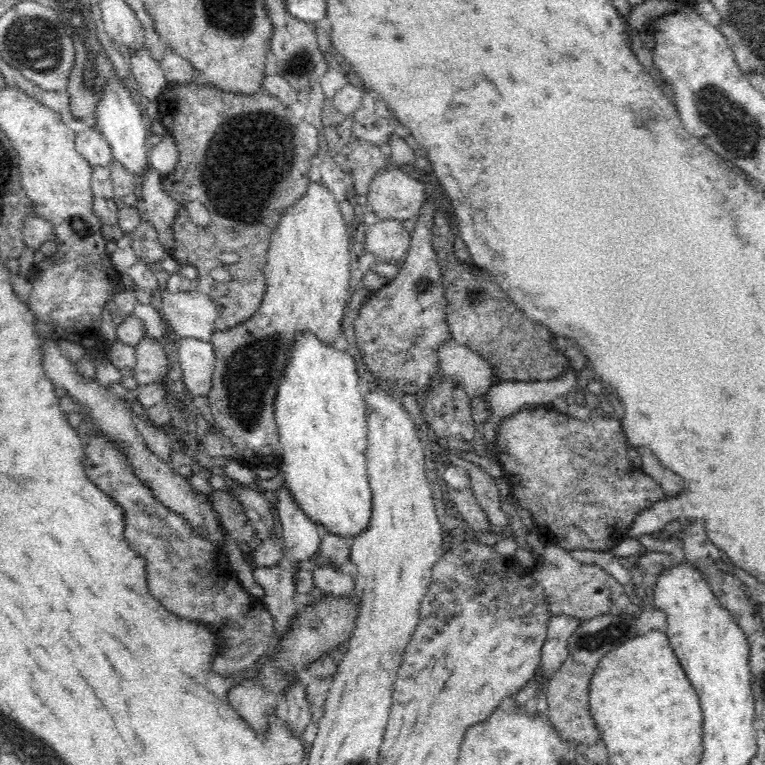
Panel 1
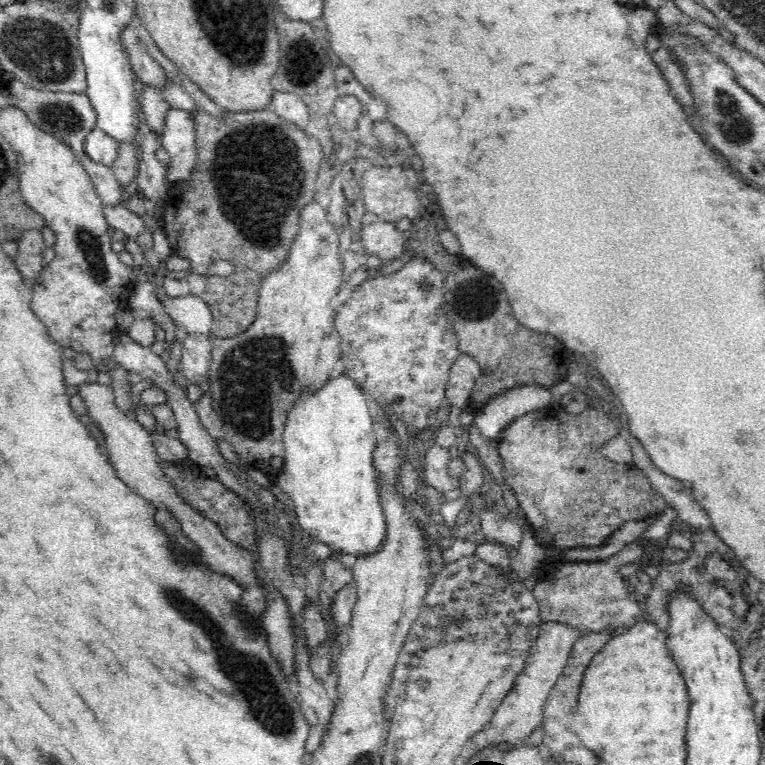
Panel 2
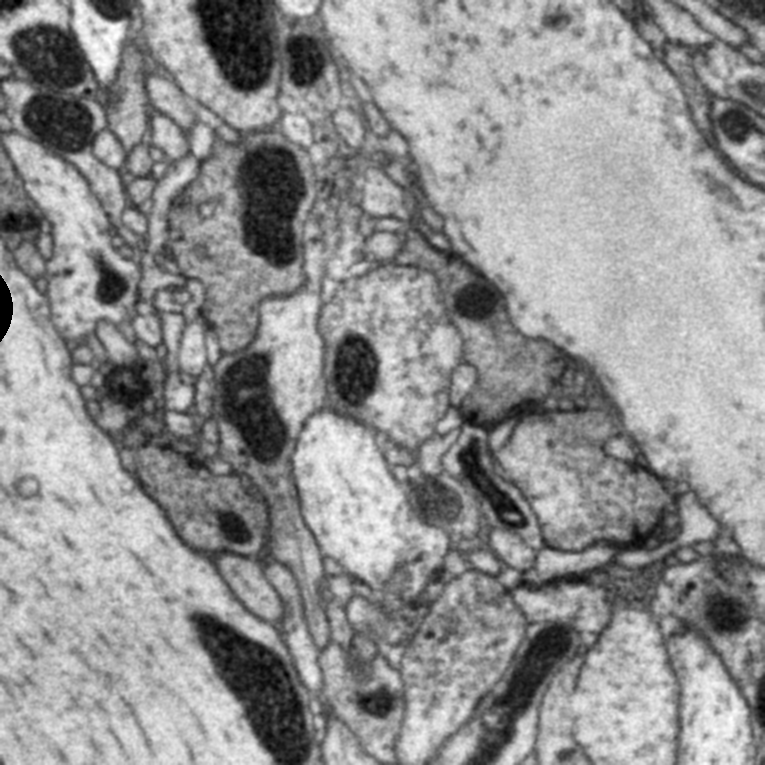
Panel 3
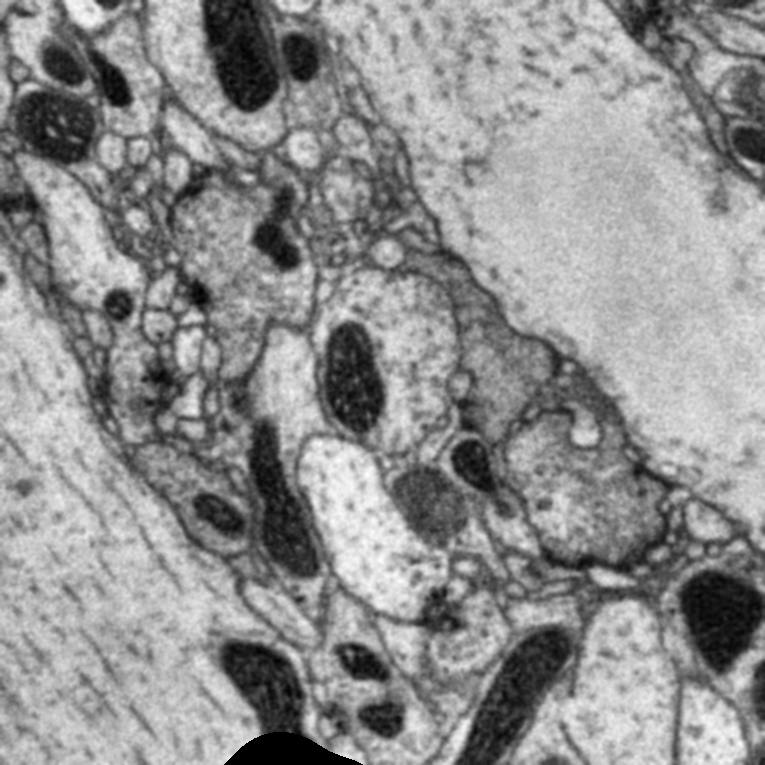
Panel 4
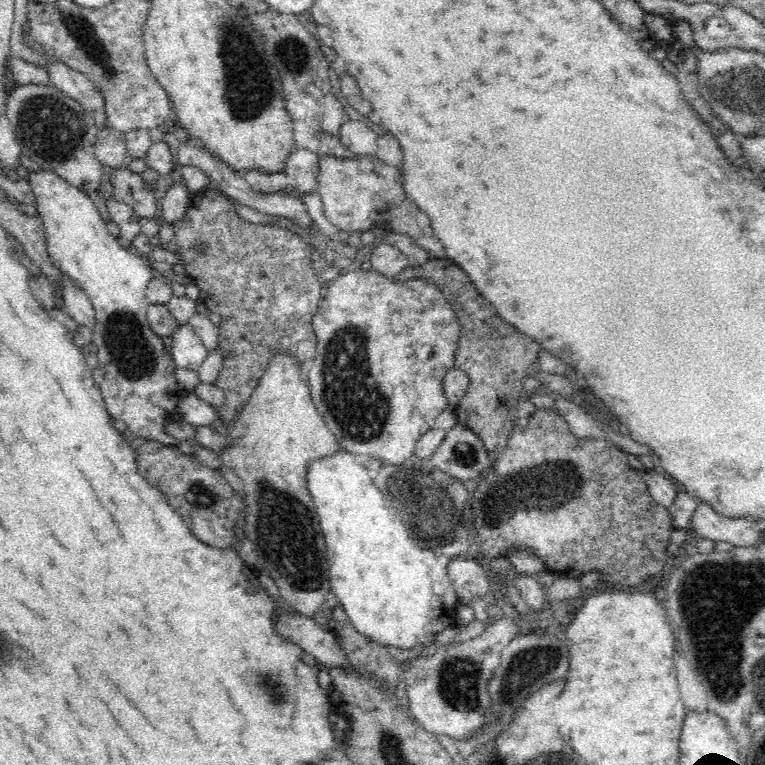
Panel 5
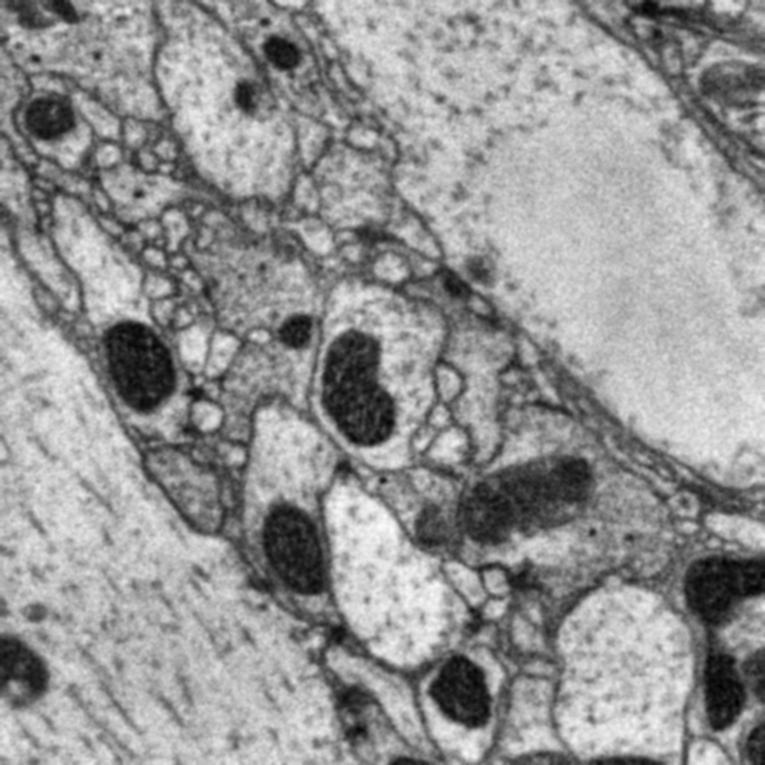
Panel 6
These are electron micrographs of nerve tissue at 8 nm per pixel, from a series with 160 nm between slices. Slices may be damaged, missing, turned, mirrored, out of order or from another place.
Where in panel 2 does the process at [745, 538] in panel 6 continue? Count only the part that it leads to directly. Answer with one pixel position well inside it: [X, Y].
[678, 494]

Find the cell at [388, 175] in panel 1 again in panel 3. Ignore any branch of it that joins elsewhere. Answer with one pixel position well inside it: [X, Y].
[383, 199]

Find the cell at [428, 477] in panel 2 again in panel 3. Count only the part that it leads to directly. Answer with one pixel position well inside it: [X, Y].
[430, 456]

